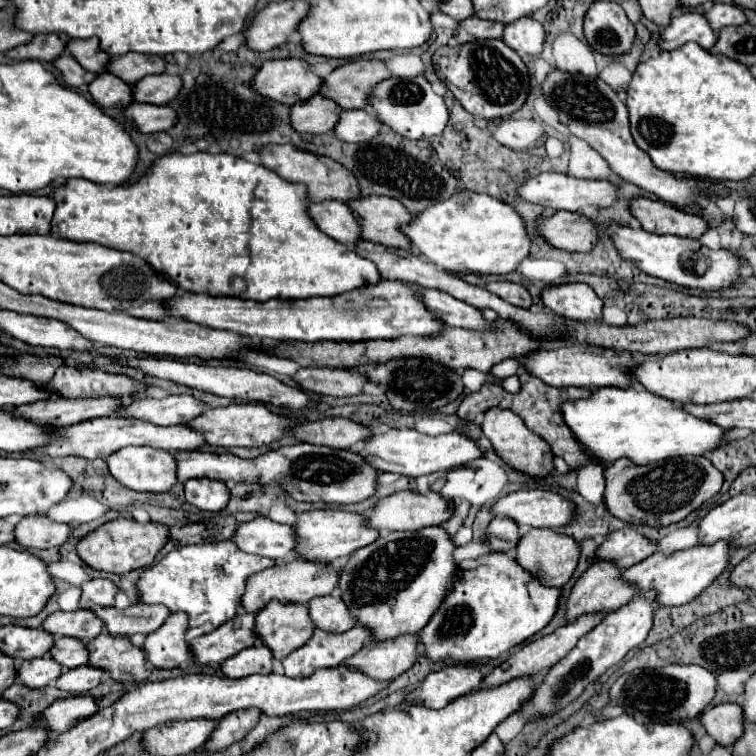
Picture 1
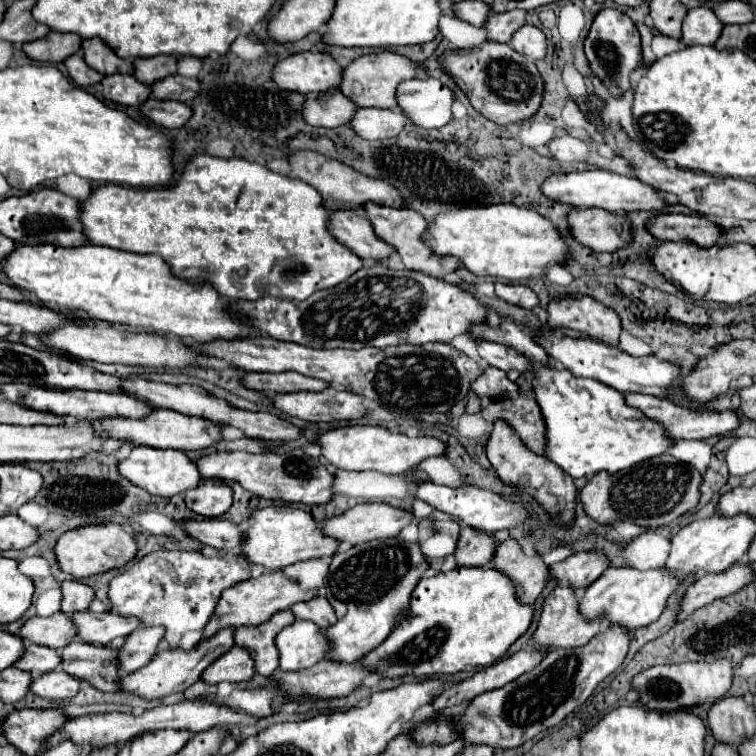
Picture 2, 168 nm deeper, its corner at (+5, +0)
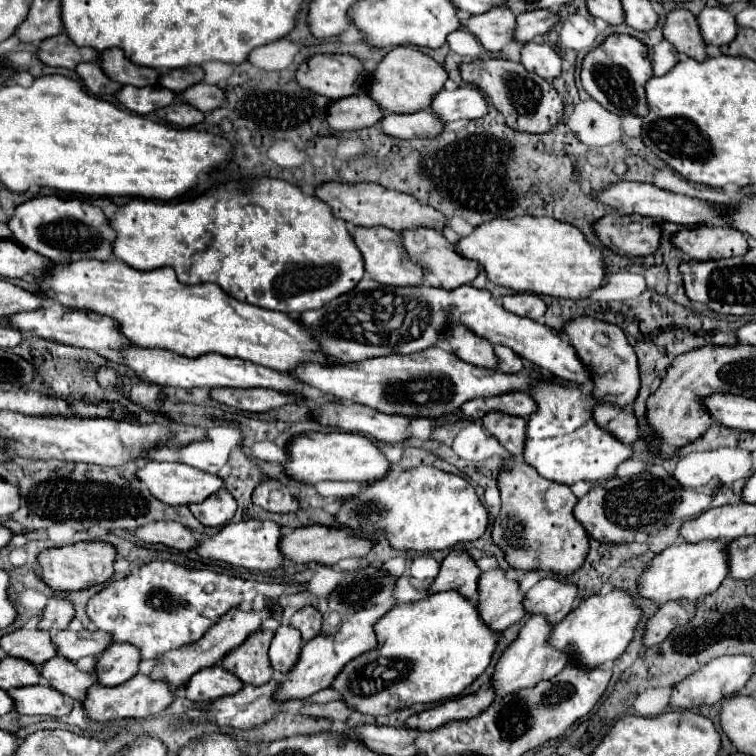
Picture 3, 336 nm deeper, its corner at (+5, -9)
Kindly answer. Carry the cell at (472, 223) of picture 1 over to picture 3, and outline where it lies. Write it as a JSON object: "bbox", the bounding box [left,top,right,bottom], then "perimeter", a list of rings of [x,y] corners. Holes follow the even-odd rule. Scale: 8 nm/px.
{"bbox":[457,216,607,300],"perimeter":[[[517,216],[511,220],[497,218],[491,222],[485,222],[477,226],[469,236],[461,238],[461,242],[457,244],[457,250],[467,258],[477,260],[485,268],[493,284],[511,288],[515,292],[533,292],[539,296],[547,294],[555,298],[583,300],[583,298],[589,298],[589,294],[601,286],[607,274],[603,250],[599,246],[591,244],[583,236],[583,232],[579,232],[577,226],[555,218],[547,218],[547,216]]]}

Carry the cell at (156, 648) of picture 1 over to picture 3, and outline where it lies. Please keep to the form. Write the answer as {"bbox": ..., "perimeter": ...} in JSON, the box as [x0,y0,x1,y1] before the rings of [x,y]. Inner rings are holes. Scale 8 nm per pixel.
{"bbox":[95,644,139,686],"perimeter":[[[109,644],[95,664],[97,682],[103,686],[119,686],[133,678],[139,668],[139,650],[131,644]]]}

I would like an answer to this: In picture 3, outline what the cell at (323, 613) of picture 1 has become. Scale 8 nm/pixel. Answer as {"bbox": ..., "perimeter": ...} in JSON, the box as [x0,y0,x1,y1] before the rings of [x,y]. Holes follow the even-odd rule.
{"bbox":[291,606,321,642],"perimeter":[[[305,606],[293,614],[291,626],[297,628],[301,632],[303,642],[307,642],[307,640],[315,638],[321,630],[321,612],[313,606]]]}

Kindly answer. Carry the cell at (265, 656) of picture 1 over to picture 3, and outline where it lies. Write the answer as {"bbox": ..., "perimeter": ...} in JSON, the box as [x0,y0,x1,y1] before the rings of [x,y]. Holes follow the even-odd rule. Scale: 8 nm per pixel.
{"bbox":[185,666,243,702],"perimeter":[[[211,666],[195,672],[185,686],[185,696],[191,702],[211,702],[227,694],[237,694],[243,688],[237,676],[221,666]]]}

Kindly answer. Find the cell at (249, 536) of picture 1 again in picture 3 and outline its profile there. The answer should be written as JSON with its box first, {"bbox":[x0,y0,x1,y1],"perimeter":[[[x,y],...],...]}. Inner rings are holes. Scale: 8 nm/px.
{"bbox":[133,522,197,550],"perimeter":[[[151,522],[133,530],[135,538],[147,544],[163,544],[177,550],[191,550],[197,544],[193,532],[179,522]]]}

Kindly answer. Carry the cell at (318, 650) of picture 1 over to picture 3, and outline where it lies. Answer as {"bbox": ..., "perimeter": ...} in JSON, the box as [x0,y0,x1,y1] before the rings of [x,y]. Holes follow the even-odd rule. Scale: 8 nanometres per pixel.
{"bbox":[269,624,303,674],"perimeter":[[[287,624],[277,628],[271,640],[271,648],[269,648],[269,660],[271,660],[271,668],[275,670],[275,674],[285,674],[287,670],[295,666],[301,646],[303,642],[301,642],[299,630]]]}

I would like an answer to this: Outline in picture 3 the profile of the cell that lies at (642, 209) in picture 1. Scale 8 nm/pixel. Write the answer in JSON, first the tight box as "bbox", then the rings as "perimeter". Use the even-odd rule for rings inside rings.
{"bbox":[673,226,749,260],"perimeter":[[[699,226],[681,230],[673,236],[673,244],[683,250],[689,260],[719,260],[749,250],[747,236],[733,226]]]}

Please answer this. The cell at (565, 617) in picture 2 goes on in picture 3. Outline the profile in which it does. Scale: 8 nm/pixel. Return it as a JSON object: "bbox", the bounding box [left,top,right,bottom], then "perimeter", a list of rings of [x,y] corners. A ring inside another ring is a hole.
{"bbox":[491,616,571,698],"perimeter":[[[543,616],[527,618],[527,622],[519,630],[519,636],[503,650],[503,654],[499,656],[499,662],[495,666],[495,672],[493,672],[493,678],[491,678],[491,686],[493,686],[497,698],[503,698],[503,696],[507,696],[511,692],[517,692],[517,690],[523,690],[523,688],[531,688],[531,686],[535,686],[541,680],[553,678],[567,664],[571,664],[569,654],[553,650],[547,644],[551,628],[553,626]]]}

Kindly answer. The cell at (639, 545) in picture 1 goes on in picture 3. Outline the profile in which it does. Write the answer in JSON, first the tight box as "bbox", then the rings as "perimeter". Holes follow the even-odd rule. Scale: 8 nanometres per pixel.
{"bbox":[523,578,577,624],"perimeter":[[[555,578],[539,580],[527,594],[523,608],[527,614],[541,614],[551,624],[561,622],[577,602],[577,588]]]}

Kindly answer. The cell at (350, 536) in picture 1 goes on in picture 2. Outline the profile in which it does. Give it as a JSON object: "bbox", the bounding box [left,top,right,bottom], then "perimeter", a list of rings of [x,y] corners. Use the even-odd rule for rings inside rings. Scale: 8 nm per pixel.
{"bbox":[243,505,341,571],"perimeter":[[[275,505],[275,507],[265,507],[257,509],[251,515],[253,523],[245,529],[245,545],[243,553],[257,565],[263,565],[271,571],[283,569],[301,561],[309,559],[321,559],[321,557],[331,557],[337,553],[341,547],[341,541],[335,541],[333,537],[327,537],[321,529],[321,525],[313,519],[311,513],[289,507],[289,505]]]}

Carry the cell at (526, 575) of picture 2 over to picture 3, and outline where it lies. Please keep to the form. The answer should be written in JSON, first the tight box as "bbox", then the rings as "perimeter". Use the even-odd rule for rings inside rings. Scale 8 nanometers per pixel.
{"bbox":[477,568,525,632],"perimeter":[[[501,568],[483,572],[477,592],[479,618],[483,618],[483,624],[493,632],[501,632],[525,616],[519,584],[507,580]]]}

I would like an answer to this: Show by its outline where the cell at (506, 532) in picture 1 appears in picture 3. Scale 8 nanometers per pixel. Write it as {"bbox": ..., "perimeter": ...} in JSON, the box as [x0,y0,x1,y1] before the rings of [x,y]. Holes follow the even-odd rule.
{"bbox":[429,550,481,600],"perimeter":[[[453,550],[445,556],[441,562],[441,572],[429,586],[429,594],[445,592],[445,590],[457,590],[467,600],[477,598],[477,580],[481,570],[477,568],[475,560],[461,550]]]}

